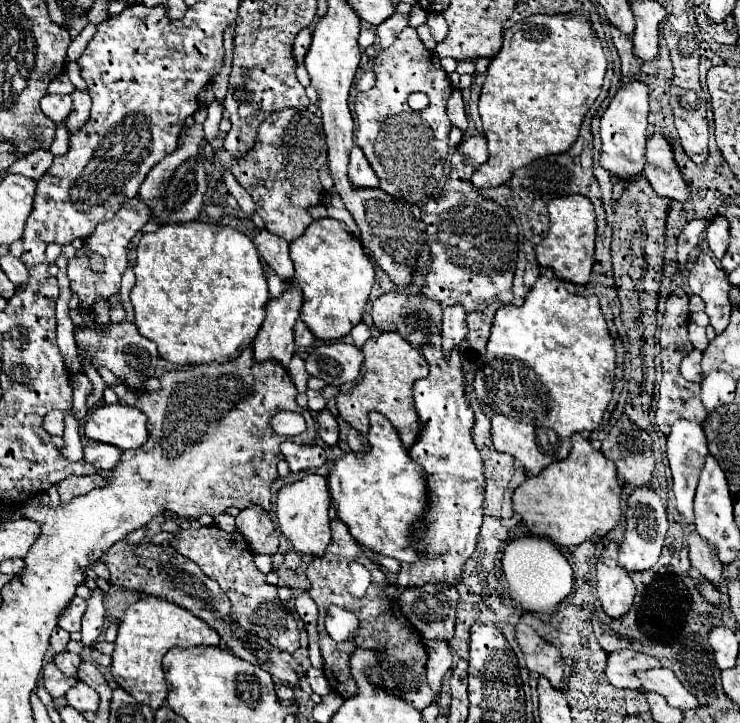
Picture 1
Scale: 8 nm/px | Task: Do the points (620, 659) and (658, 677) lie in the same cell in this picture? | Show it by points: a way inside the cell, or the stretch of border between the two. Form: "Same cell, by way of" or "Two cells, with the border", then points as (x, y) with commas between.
Two cells, with the border (642, 690), (641, 681), (637, 678), (636, 673), (640, 671), (662, 667)

